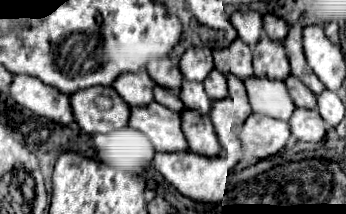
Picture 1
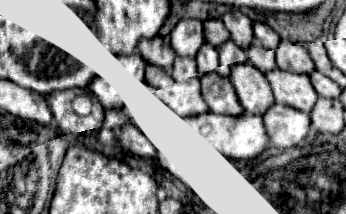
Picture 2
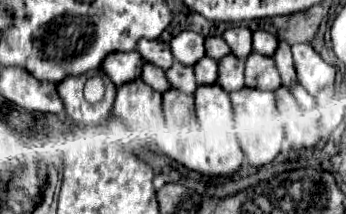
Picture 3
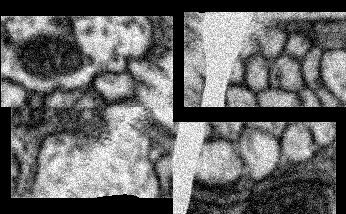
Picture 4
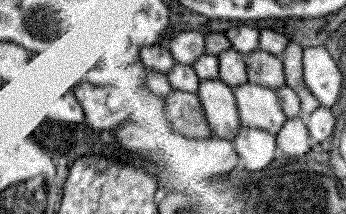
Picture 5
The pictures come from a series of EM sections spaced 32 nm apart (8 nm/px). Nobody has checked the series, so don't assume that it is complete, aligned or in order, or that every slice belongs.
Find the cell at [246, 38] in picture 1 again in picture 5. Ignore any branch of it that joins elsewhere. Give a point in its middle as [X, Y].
[244, 38]

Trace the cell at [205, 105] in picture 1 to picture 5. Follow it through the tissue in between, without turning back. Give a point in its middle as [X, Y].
[184, 79]

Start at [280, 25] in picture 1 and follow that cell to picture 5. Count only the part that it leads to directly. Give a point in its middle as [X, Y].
[272, 42]

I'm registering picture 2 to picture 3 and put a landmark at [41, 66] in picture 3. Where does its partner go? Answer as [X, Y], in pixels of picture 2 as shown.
[23, 77]

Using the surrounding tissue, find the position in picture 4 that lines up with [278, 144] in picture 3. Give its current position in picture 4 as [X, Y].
[279, 160]

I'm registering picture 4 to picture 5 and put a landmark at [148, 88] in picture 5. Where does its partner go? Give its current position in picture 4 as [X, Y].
[137, 98]

